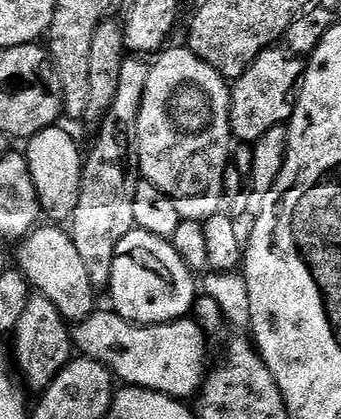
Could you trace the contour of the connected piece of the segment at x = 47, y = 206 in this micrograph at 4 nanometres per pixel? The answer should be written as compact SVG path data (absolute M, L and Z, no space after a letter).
M55 124L53 126L48 127L46 130L41 130L39 134L33 134L31 138L25 143L24 153L26 155L26 159L28 160L28 168L32 172L32 184L36 184L36 196L40 200L40 204L42 205L42 213L45 215L47 219L51 223L54 224L66 224L73 219L74 213L76 212L76 204L80 200L80 180L82 179L82 163L84 161L83 151L78 151L78 142L73 138L72 135L69 134L66 130L61 130L61 125Z

